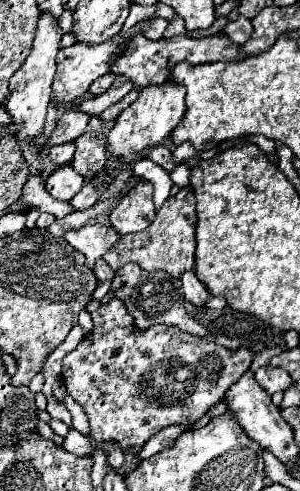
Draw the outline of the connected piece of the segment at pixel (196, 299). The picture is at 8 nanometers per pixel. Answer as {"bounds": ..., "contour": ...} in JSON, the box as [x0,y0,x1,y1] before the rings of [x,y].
{"bounds":[180,271,210,307],"contour":[[[184,271],[184,275],[180,275],[180,281],[182,281],[182,287],[184,287],[186,301],[190,301],[192,305],[202,307],[206,303],[206,299],[210,297],[210,293],[206,291],[204,283],[198,281],[194,271]]]}

